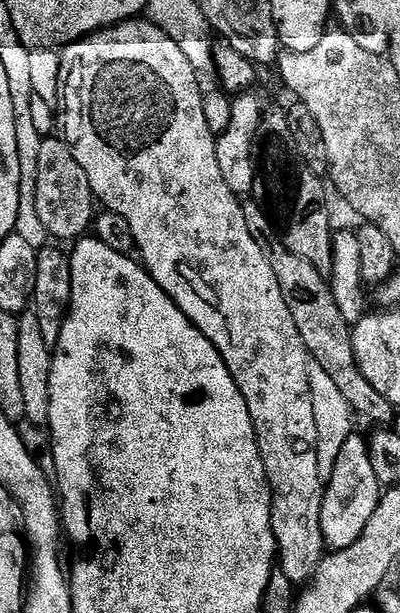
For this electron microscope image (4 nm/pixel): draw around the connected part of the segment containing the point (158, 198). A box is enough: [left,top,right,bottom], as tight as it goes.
[57,21,327,585]

